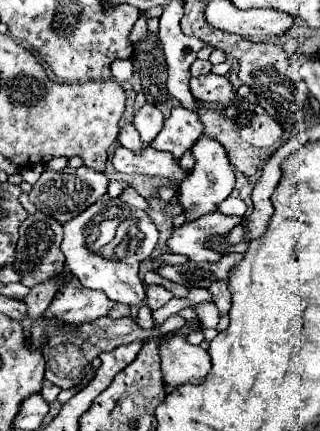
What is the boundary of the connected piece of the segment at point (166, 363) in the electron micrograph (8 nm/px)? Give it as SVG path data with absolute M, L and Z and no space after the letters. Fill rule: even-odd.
M168 333L160 344L163 379L172 388L180 388L186 382L200 384L210 374L212 362L206 350L192 346L186 338Z

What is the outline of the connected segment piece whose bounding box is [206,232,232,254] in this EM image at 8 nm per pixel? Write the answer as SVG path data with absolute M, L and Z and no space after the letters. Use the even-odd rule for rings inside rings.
M226 232L226 234L210 236L206 242L208 242L208 244L210 244L210 248L212 248L212 250L216 250L218 254L226 254L226 250L232 246L232 244L228 244L228 232Z

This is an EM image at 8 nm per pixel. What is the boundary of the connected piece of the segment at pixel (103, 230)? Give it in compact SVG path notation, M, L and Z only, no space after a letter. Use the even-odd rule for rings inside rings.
M102 198L64 224L62 252L68 270L82 282L82 286L102 290L110 300L134 306L142 304L146 298L144 286L138 278L138 266L142 260L150 258L156 242L158 230L146 212L122 200ZM108 218L112 218L112 222L106 222Z

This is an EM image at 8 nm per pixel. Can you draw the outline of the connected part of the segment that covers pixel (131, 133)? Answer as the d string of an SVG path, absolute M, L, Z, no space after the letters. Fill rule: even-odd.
M126 122L126 124L120 126L118 142L124 144L124 148L130 148L132 152L140 152L140 148L144 148L144 144L140 140L140 134L136 132L136 128L134 128L132 122Z

